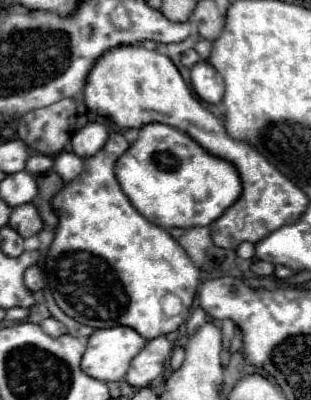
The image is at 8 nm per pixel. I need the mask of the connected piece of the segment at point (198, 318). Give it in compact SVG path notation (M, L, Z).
M195 308L193 312L191 312L191 318L189 318L189 322L187 322L187 334L191 334L191 332L195 332L199 326L203 326L207 322L207 314L203 312L203 308Z

